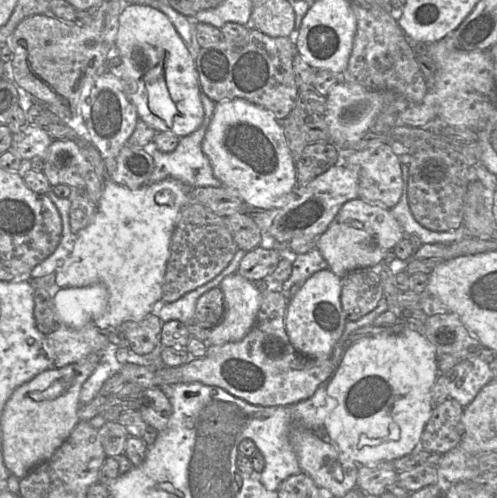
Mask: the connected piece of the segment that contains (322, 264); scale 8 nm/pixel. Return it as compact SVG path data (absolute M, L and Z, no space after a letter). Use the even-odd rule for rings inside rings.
M318 249L303 254L289 254L292 258L292 273L281 286L280 291L291 299L289 289L297 282L306 282L314 273L328 269L329 265Z

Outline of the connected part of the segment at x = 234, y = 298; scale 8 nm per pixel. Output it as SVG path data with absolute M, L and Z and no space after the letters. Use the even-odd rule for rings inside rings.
M238 272L226 276L220 283L219 288L224 296L224 315L222 320L211 329L207 341L209 345L219 345L228 342L242 340L255 324L263 294L257 289L253 281L250 281Z

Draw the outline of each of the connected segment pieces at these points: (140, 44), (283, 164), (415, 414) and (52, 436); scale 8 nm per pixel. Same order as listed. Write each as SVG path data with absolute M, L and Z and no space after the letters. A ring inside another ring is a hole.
M129 4L120 14L115 45L120 51L122 63L109 72L122 81L126 95L135 105L139 118L157 133L166 132L182 138L196 131L204 120L196 60L191 57L167 15L151 5Z
M242 98L215 104L214 114L202 141L214 176L246 206L269 210L297 185L296 165L287 146L281 123L265 108Z
M405 329L397 334L364 337L350 344L327 381L325 428L330 439L359 466L392 462L417 450L432 413L432 389L439 374L433 345L417 331Z
M104 350L93 352L78 362L45 370L14 390L2 413L1 432L5 466L17 478L22 479L38 464L50 459L79 423L79 396L82 385L100 363L103 355Z

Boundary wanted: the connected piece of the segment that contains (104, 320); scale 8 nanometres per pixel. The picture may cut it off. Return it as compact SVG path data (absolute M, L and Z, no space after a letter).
M87 145L81 147L85 156L91 162L94 167L94 170L99 178L99 181L102 184L102 196L97 202L97 210L94 217L93 222L87 226L86 228L80 230L76 235L76 240L73 243L73 250L65 259L64 265L61 268L56 268L55 270L55 282L52 283L51 286L48 285L48 293L50 297L53 298L53 307L54 305L54 296L57 291L61 288L68 288L68 287L87 287L96 283L101 283L106 286L108 290L108 302L104 312L98 316L95 321L96 325L100 327L100 329L107 329L107 328L119 328L127 321L140 321L145 318L148 314L152 313L152 309L154 304L161 300L162 298L162 286L164 283L164 277L166 272L166 265L169 259L169 247L170 241L175 229L175 226L178 222L180 217L180 213L182 209L189 204L189 188L185 186L182 182L173 179L167 178L161 182L151 184L151 185L143 185L139 189L131 190L126 187L123 187L117 183L115 183L111 178L109 173L106 170L104 158L101 156L98 149L93 145Z

